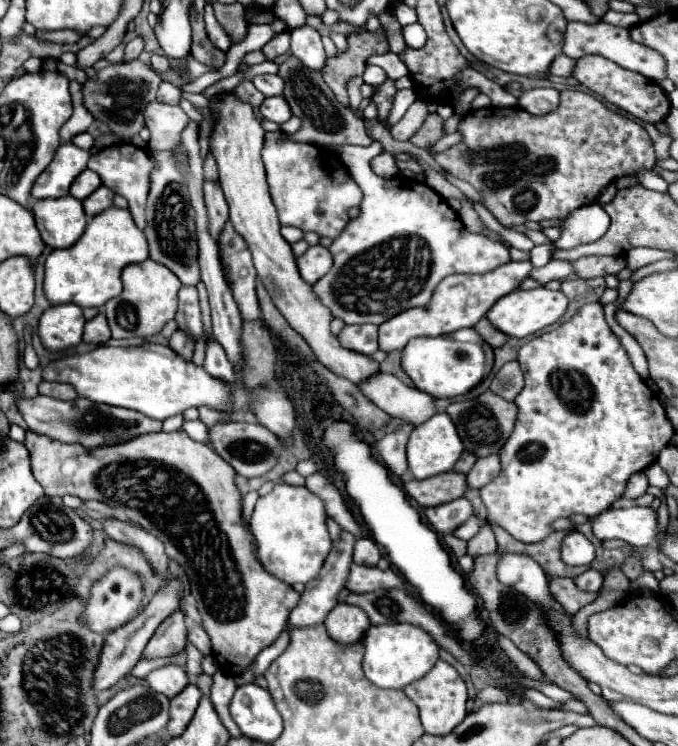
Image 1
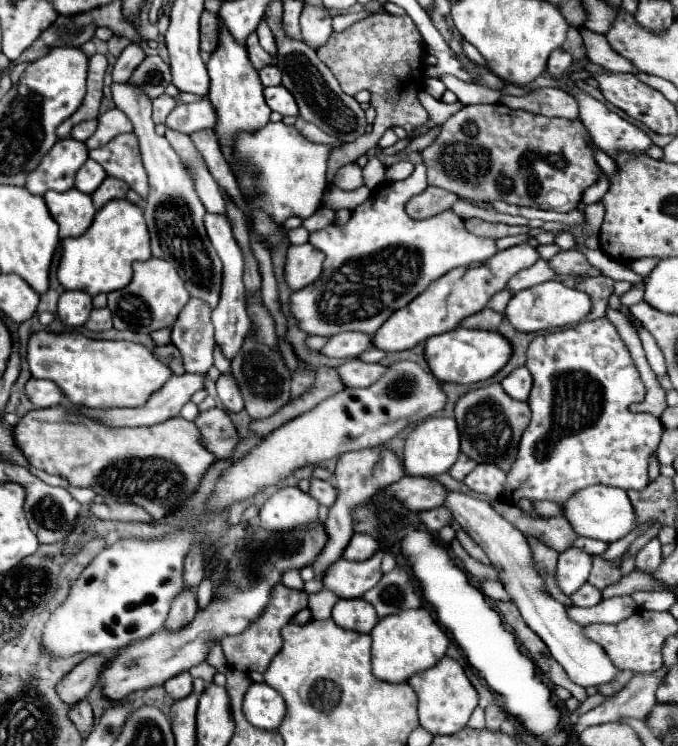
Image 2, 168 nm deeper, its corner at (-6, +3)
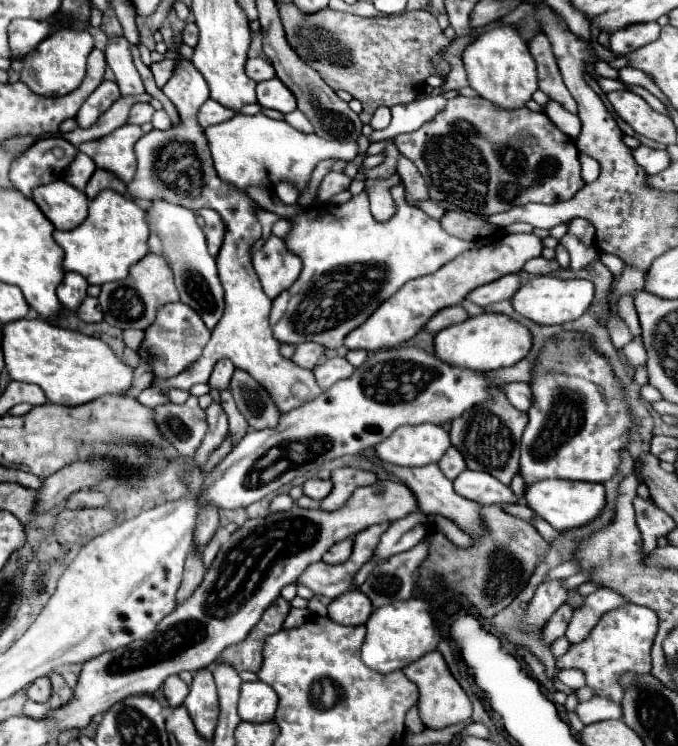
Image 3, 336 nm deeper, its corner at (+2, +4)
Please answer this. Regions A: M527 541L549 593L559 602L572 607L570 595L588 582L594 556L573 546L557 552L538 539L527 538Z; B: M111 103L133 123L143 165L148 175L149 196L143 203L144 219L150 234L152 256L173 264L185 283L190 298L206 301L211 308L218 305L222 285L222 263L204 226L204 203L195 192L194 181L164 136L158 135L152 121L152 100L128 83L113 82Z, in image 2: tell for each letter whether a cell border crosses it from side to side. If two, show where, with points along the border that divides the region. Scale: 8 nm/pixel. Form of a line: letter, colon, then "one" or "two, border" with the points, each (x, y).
A: two, border (559, 552), (555, 572), (556, 585), (569, 596)
B: one

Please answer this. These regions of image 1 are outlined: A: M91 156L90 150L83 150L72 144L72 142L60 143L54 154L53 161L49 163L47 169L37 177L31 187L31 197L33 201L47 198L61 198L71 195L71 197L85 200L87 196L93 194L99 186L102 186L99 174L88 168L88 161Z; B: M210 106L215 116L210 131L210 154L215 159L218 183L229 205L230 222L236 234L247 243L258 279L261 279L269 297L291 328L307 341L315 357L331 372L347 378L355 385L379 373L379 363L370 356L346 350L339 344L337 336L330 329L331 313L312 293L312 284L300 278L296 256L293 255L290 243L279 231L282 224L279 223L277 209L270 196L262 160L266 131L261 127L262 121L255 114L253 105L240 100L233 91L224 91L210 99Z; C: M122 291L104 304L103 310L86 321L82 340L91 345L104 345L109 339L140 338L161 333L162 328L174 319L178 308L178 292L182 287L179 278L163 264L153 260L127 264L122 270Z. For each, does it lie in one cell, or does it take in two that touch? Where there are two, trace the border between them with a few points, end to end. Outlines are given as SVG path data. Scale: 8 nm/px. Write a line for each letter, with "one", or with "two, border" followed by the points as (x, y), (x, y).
A: two, border (87, 168), (70, 184), (70, 194)
B: one
C: two, border (103, 310), (107, 324), (112, 338)

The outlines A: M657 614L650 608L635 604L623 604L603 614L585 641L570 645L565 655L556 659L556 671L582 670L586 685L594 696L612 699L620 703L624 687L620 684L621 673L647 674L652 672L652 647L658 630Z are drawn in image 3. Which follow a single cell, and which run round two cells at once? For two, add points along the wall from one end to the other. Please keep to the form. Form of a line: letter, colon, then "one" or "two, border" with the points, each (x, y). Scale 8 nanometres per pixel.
A: one

